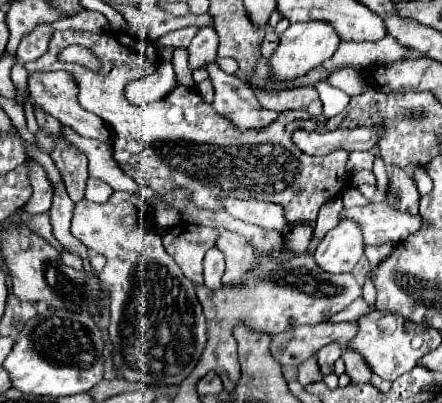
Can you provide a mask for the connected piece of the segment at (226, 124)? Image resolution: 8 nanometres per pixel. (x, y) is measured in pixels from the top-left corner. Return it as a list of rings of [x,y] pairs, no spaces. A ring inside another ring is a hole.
[[[54,31],[48,51],[40,59],[26,63],[26,69],[72,71],[78,81],[80,105],[106,121],[116,137],[112,141],[116,163],[138,185],[148,185],[160,195],[170,195],[174,189],[186,189],[188,199],[196,207],[208,211],[224,211],[220,205],[224,197],[264,199],[280,203],[286,209],[286,217],[292,217],[292,223],[314,223],[318,209],[328,199],[334,199],[342,193],[344,187],[338,185],[338,175],[342,171],[348,175],[346,163],[350,151],[334,151],[326,157],[310,157],[292,145],[292,133],[314,121],[296,119],[294,123],[290,121],[290,125],[286,125],[288,113],[280,113],[276,121],[268,125],[268,129],[248,129],[248,133],[244,133],[234,129],[232,121],[220,117],[210,105],[206,105],[194,89],[183,85],[152,102],[150,107],[136,107],[124,97],[124,85],[128,85],[132,79],[138,79],[138,65],[140,63],[134,65],[132,59],[118,57],[118,35],[112,31],[100,35],[86,31]],[[72,43],[90,47],[102,61],[102,71],[92,73],[83,65],[60,63],[56,59],[58,51]]]

